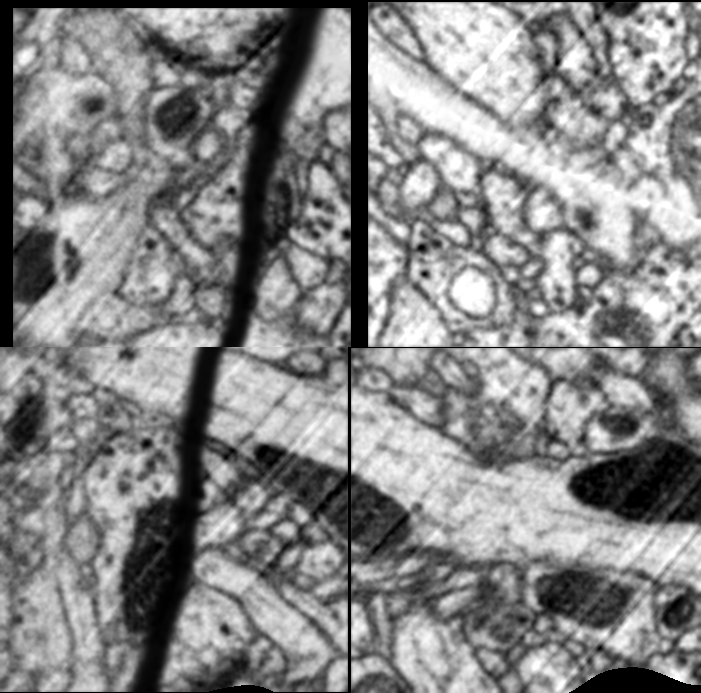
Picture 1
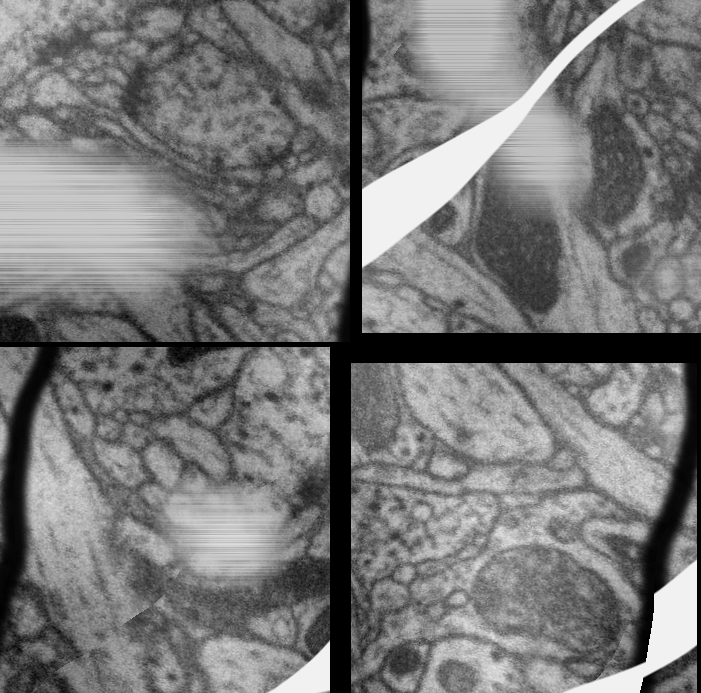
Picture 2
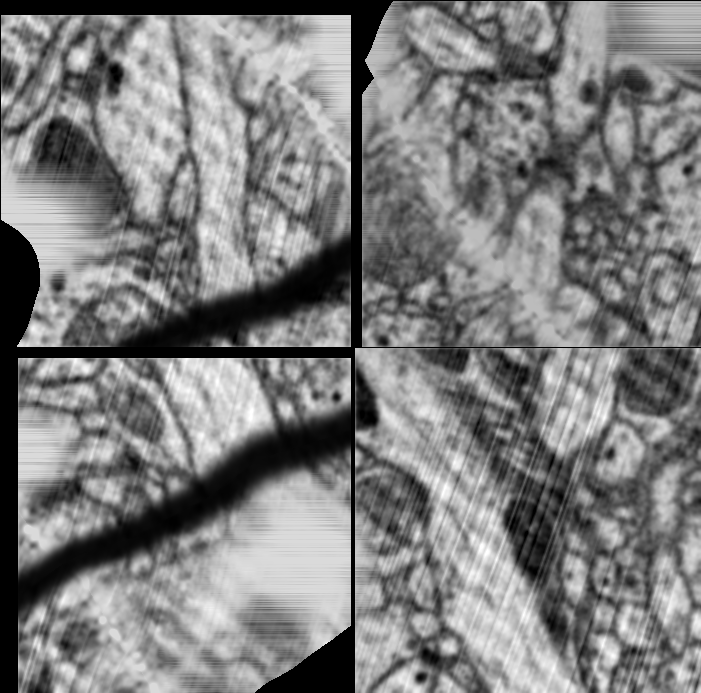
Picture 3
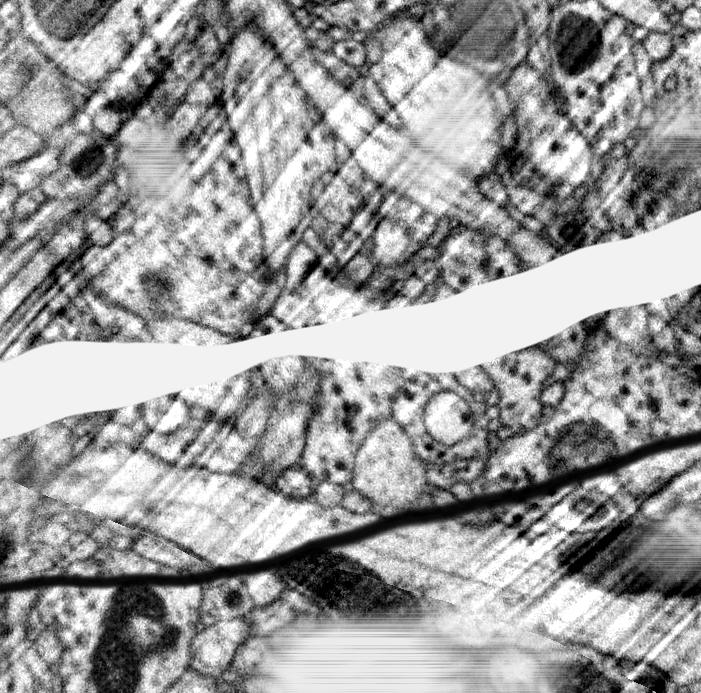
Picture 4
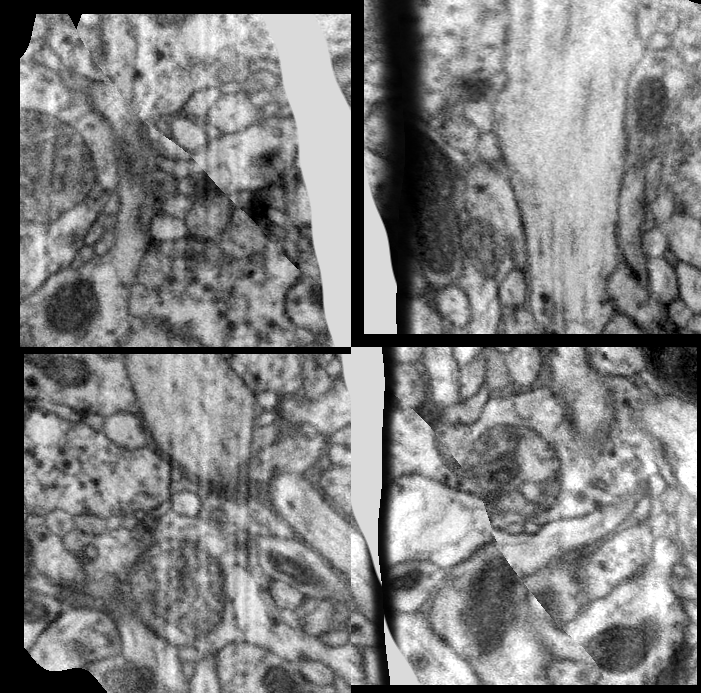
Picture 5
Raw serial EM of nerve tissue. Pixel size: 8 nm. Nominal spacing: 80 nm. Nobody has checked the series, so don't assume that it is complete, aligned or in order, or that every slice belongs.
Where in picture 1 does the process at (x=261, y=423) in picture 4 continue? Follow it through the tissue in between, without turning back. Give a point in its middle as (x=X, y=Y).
(x=280, y=291)

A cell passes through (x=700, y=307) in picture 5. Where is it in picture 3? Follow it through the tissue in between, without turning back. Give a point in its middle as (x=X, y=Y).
(x=634, y=624)

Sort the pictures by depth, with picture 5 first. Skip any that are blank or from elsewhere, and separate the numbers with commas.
5, 2, 3, 1, 4

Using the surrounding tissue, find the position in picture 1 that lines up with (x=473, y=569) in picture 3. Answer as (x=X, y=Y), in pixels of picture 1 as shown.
(x=383, y=448)

